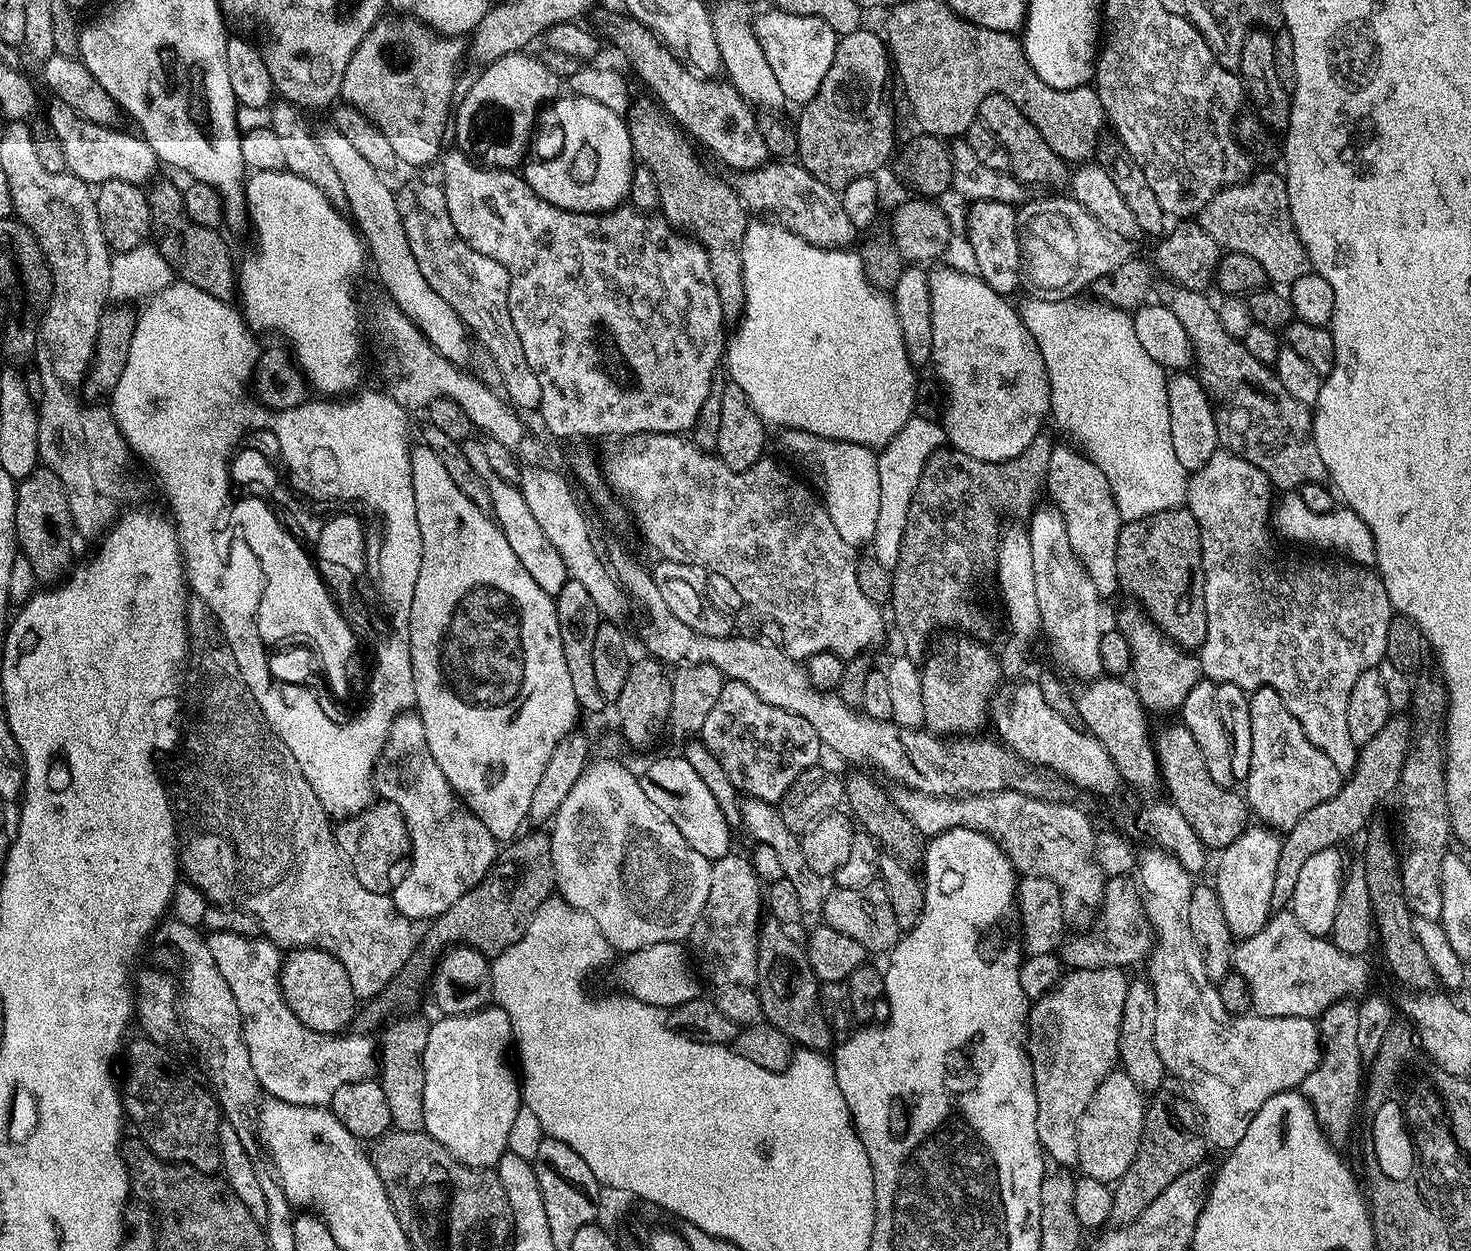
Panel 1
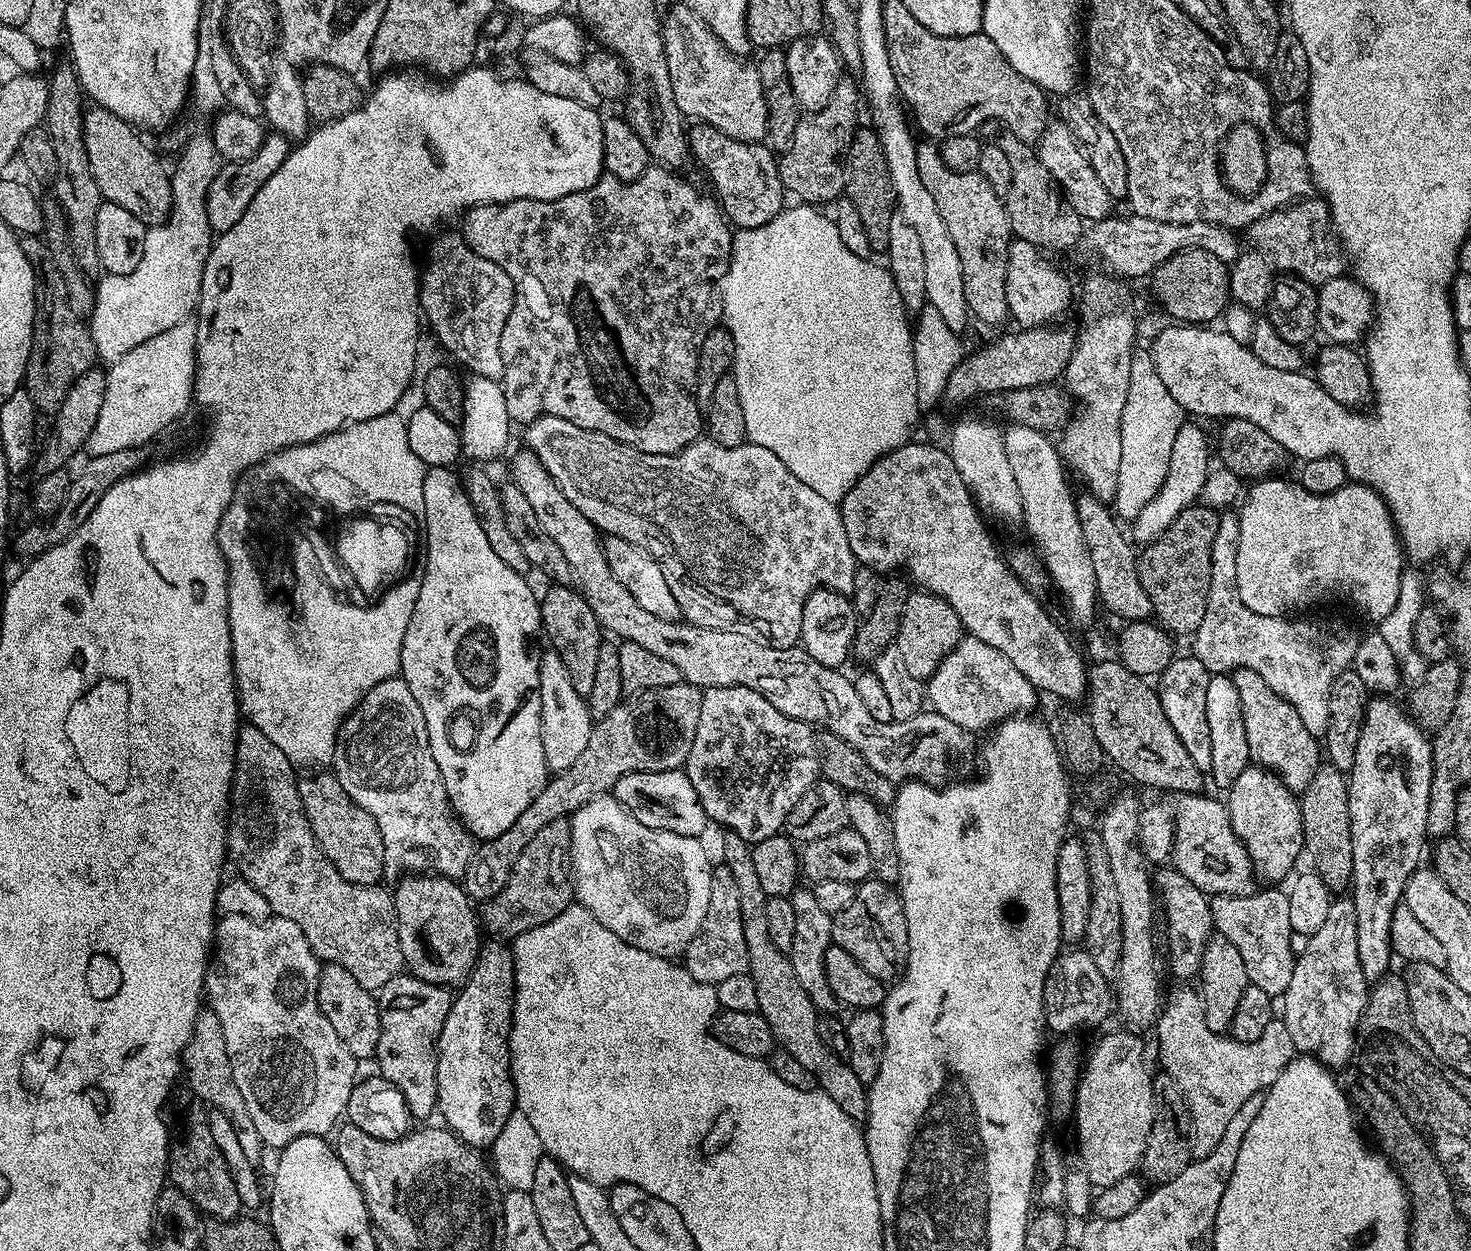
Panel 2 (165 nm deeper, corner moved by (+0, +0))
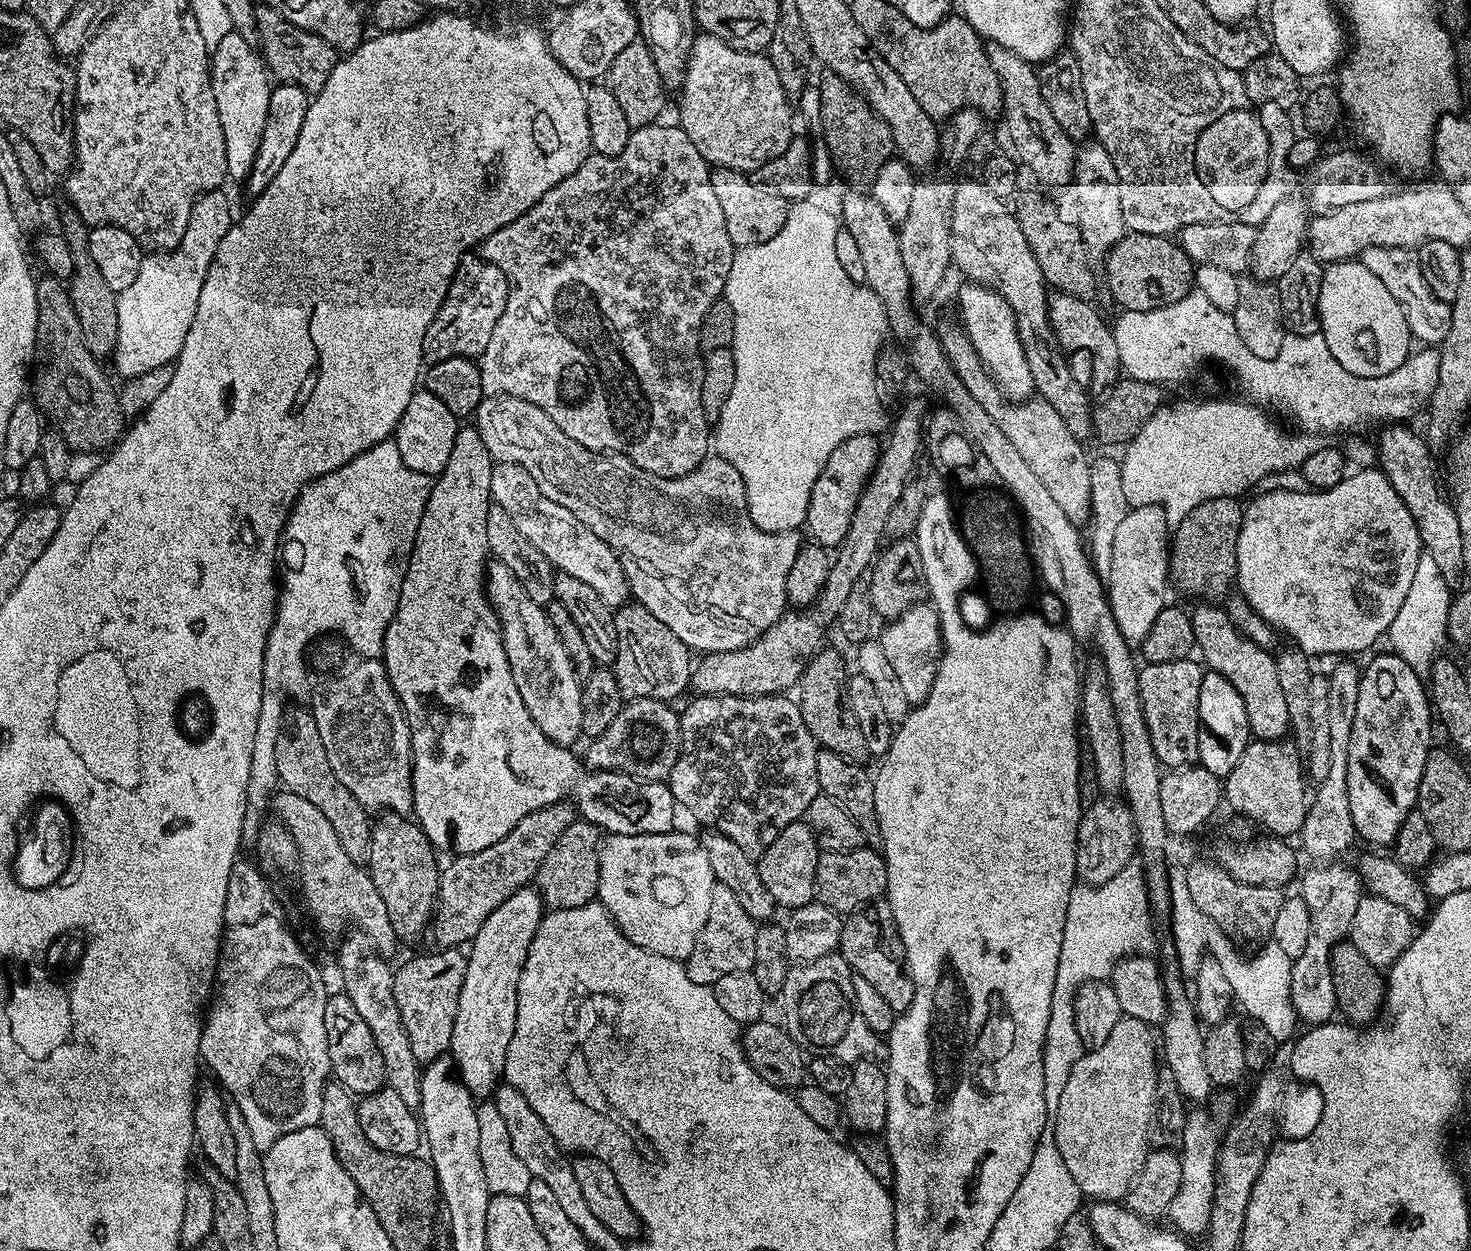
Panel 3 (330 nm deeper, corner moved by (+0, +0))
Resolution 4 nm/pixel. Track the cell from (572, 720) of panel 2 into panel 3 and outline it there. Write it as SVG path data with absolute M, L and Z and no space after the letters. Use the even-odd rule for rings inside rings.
M492 562L487 565L486 584L490 589L490 603L502 625L504 649L510 662L510 670L514 674L514 682L518 686L522 707L528 711L530 718L534 718L537 732L541 732L555 744L575 745L575 740L582 736L582 680L576 675L570 662L570 654L566 654L566 646L562 646L562 638L558 638L558 630L550 622L547 611L528 597L518 578L510 574L505 564Z

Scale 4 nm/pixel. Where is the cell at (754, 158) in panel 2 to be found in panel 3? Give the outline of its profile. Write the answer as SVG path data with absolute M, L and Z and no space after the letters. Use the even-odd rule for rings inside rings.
M713 167L712 185L726 218L726 231L737 249L770 242L770 238L774 238L774 234L786 226L790 202L782 198L782 194L774 194L774 190L765 184L757 184L751 175L733 168Z

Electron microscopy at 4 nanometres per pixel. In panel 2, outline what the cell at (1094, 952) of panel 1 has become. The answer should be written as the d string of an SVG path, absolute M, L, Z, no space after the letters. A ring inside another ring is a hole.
M1160 866L1154 872L1154 888L1158 900L1164 903L1164 924L1168 927L1168 964L1177 976L1177 981L1188 982L1199 977L1202 966L1202 950L1206 950L1206 942L1214 935L1212 923L1212 902L1208 895L1186 874L1182 874L1174 866Z

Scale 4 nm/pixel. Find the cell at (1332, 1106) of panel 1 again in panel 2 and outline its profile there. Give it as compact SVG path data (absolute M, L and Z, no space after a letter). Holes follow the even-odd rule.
M1351 898L1333 899L1322 927L1307 937L1305 944L1304 953L1295 957L1290 986L1282 997L1282 1019L1297 1053L1314 1056L1325 1068L1337 1070L1352 1059L1356 1026L1370 991L1370 982L1362 974L1362 962L1358 962L1356 911Z

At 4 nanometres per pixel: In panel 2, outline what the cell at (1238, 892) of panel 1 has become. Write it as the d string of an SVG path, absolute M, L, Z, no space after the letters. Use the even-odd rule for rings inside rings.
M1259 766L1242 770L1227 792L1226 807L1230 826L1234 826L1234 834L1244 843L1252 871L1261 881L1268 880L1264 882L1287 881L1293 875L1292 867L1296 859L1304 852L1302 814L1297 793L1290 791L1273 772Z

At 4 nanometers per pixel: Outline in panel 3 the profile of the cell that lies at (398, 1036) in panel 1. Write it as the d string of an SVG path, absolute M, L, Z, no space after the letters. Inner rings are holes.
M459 947L431 950L425 956L416 956L394 972L394 1002L398 1002L398 1014L402 1014L402 1026L406 1026L406 1038L410 1038L410 1050L422 1066L439 1060L452 1047L454 1018L458 1014L458 994L462 994L462 978L466 978L468 957Z

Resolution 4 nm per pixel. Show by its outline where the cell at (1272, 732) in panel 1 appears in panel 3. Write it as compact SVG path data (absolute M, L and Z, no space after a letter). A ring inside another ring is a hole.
M1200 602L1195 607L1196 609L1191 609L1190 615L1198 656L1199 652L1201 656L1199 659L1211 671L1222 674L1222 678L1226 678L1226 682L1230 682L1230 686L1238 690L1246 706L1246 718L1255 739L1284 740L1290 729L1286 698L1282 695L1282 685L1278 682L1276 656L1269 649L1258 646L1241 634L1223 607L1212 602Z

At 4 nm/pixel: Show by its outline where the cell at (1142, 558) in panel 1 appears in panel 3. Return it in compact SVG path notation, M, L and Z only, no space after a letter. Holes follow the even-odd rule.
M1216 497L1181 515L1170 540L1168 558L1168 574L1175 591L1177 588L1193 596L1196 602L1220 602L1233 591L1238 534L1244 521L1239 503L1241 501L1233 497Z

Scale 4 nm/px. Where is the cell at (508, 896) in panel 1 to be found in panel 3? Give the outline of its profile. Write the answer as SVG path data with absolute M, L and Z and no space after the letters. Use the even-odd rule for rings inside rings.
M578 818L570 826L566 826L562 838L554 842L554 850L550 850L546 858L542 858L534 881L534 887L539 892L545 909L570 910L574 906L591 904L597 899L601 843L601 829L591 819Z

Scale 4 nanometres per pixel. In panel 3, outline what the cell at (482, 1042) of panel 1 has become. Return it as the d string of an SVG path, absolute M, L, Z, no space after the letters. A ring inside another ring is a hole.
M535 887L520 888L482 922L482 930L470 941L466 978L462 978L462 994L458 994L450 1059L473 1097L491 1097L501 1083L506 1050L510 1050L510 1038L514 1038L514 1022L518 1018L518 978L522 978L526 954L530 954L532 939L545 911Z

